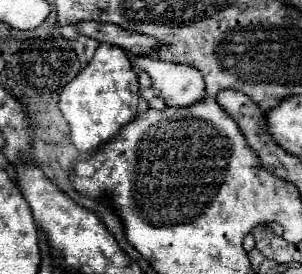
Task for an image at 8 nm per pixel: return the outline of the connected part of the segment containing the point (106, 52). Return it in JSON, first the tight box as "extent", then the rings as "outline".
{"extent":[60,45,138,153],"outline":[[[98,45],[92,61],[62,89],[60,111],[70,125],[72,143],[80,153],[98,149],[138,113],[138,77],[128,55],[116,45]]]}

